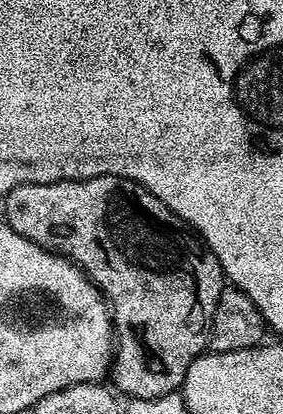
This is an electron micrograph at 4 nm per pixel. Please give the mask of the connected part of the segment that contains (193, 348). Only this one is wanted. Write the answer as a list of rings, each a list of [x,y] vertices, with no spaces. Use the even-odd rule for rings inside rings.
[[[102,175],[93,177],[91,180],[99,181],[99,191],[43,191],[43,195],[59,195],[65,197],[63,201],[71,203],[71,209],[83,209],[85,211],[85,245],[81,251],[73,251],[75,255],[71,259],[72,264],[80,267],[87,275],[88,280],[94,283],[103,293],[103,298],[107,300],[111,308],[111,322],[113,324],[113,358],[109,368],[110,378],[115,378],[113,387],[116,392],[124,393],[125,396],[135,398],[159,398],[163,394],[179,391],[183,386],[183,379],[190,363],[199,355],[204,354],[209,343],[209,328],[211,325],[211,315],[215,312],[215,303],[221,297],[225,289],[225,276],[217,257],[207,248],[200,236],[192,233],[191,226],[181,217],[177,217],[172,211],[163,205],[160,199],[155,199],[149,189],[145,189],[137,181],[117,177],[116,175]]]

